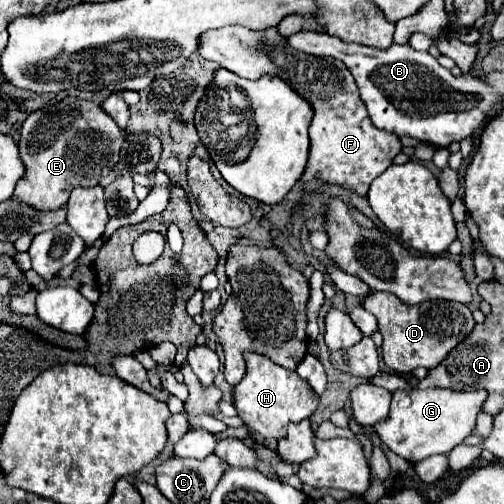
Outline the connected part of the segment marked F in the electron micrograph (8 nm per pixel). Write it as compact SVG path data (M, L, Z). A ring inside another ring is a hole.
M235 25L205 31L199 37L197 51L201 57L215 61L245 79L259 79L265 73L277 75L311 103L314 116L309 127L309 161L303 173L307 191L321 187L321 183L339 183L355 189L359 195L367 195L371 181L379 177L401 151L401 143L395 135L373 127L365 103L361 103L361 97L357 95L355 79L351 73L347 75L347 67L337 63L337 59L321 59L295 51L285 37L279 35L277 27L253 31Z

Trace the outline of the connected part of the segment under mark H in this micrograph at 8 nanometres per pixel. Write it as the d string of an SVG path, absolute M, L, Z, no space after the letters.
M245 353L247 373L241 383L235 385L235 409L245 421L251 433L257 433L265 441L281 439L287 435L287 425L311 417L319 405L319 397L295 371L289 371L269 357L257 353Z

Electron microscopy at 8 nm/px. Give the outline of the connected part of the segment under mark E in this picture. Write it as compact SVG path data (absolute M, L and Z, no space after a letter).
M67 97L55 105L31 113L19 139L19 155L25 163L25 175L17 183L15 195L23 203L41 211L53 211L67 205L69 193L75 187L95 187L101 177L117 165L125 133L97 105L81 97Z

